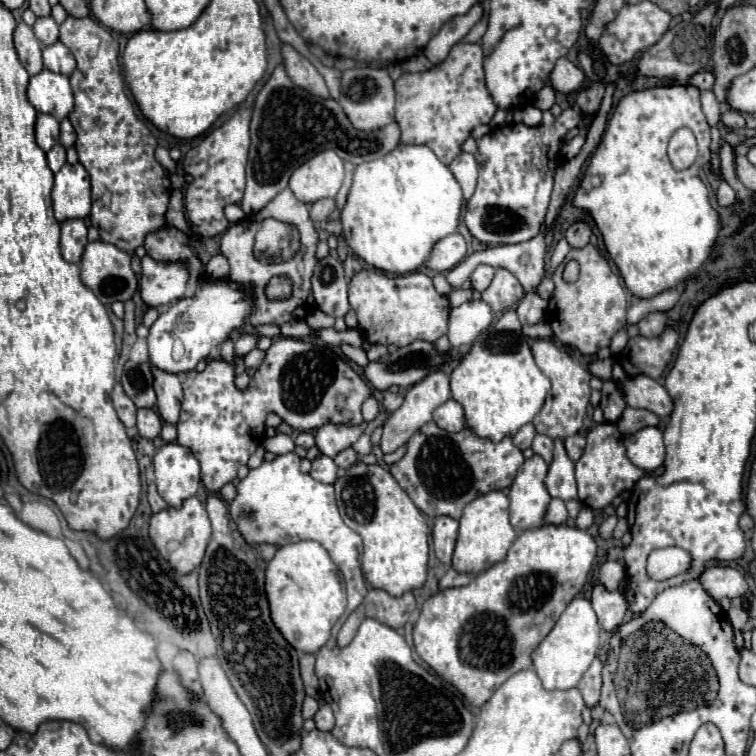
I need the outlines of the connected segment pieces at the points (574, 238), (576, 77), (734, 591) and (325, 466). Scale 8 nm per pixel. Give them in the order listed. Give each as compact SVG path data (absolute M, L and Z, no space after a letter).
M576 220L576 222L566 230L566 240L570 242L572 248L582 248L582 246L588 244L590 234L592 234L592 230L590 230L588 222Z
M560 58L550 76L552 88L562 94L580 90L584 86L584 80L586 80L584 72L580 72L580 68L576 64L572 64L568 58Z
M712 566L700 576L700 584L714 598L742 598L748 592L748 584L744 576L730 566Z
M320 454L316 460L312 460L312 470L310 470L310 476L318 482L324 482L324 484L332 484L336 480L336 470L338 466L334 464L332 458Z

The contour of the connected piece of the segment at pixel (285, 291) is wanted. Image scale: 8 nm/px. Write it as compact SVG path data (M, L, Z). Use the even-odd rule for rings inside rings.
M272 278L266 294L268 298L288 298L288 294L292 294L292 282L288 282L288 278Z

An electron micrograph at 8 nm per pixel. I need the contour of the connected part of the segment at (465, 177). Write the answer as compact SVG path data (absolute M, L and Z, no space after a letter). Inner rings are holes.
M462 152L458 158L452 160L450 170L454 174L454 178L458 180L458 184L462 186L464 198L468 200L476 188L476 178L478 178L478 164L476 158L468 152Z

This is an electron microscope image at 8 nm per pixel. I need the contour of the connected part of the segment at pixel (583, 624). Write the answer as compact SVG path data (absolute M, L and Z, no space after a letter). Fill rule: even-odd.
M574 598L568 608L562 612L550 634L544 638L544 642L532 652L532 664L542 680L542 686L546 690L568 690L578 686L580 678L592 664L592 658L598 654L600 644L600 624L592 610L590 600L586 598Z

